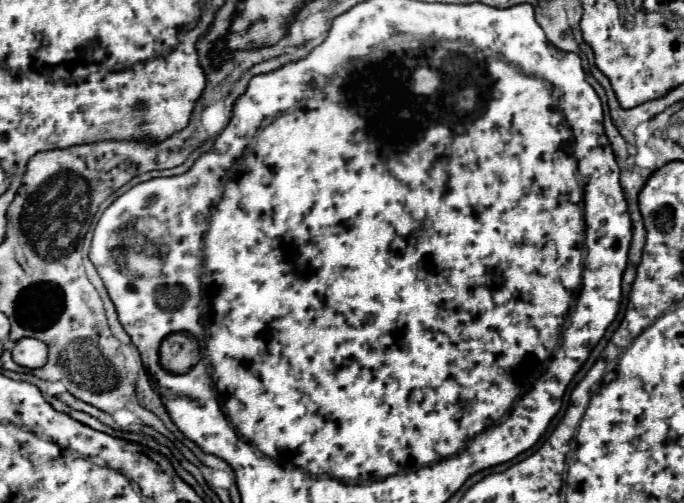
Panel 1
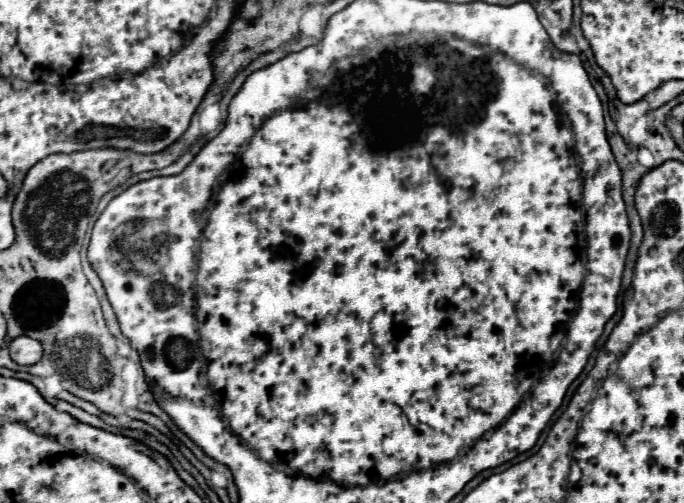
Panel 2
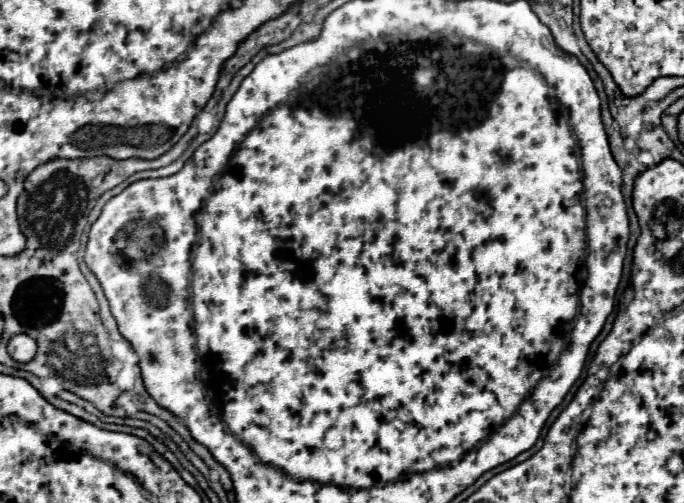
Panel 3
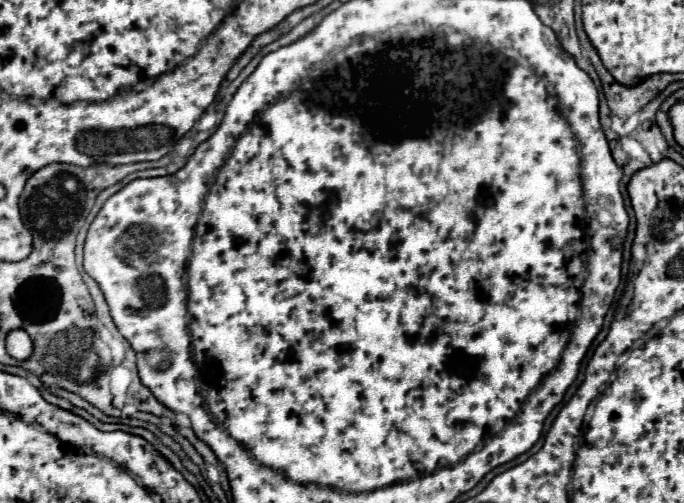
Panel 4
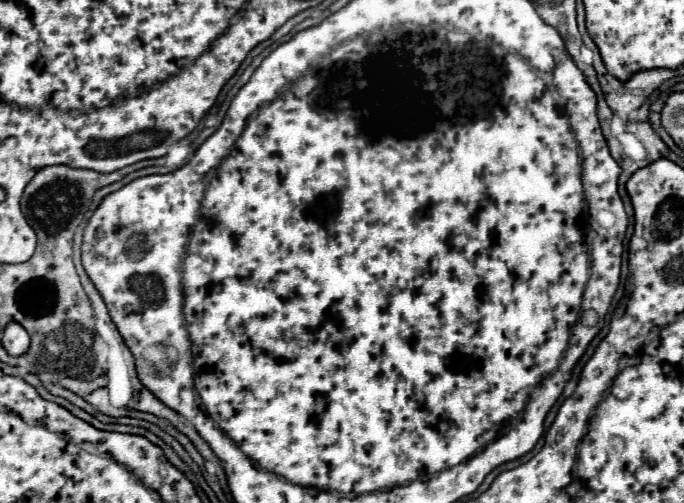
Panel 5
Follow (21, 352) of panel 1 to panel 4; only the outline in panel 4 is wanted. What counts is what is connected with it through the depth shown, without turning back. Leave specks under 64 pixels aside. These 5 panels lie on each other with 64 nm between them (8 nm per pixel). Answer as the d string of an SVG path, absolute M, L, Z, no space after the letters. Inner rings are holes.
M12 330L6 338L6 350L16 360L26 360L32 354L32 348L34 344L24 330Z

